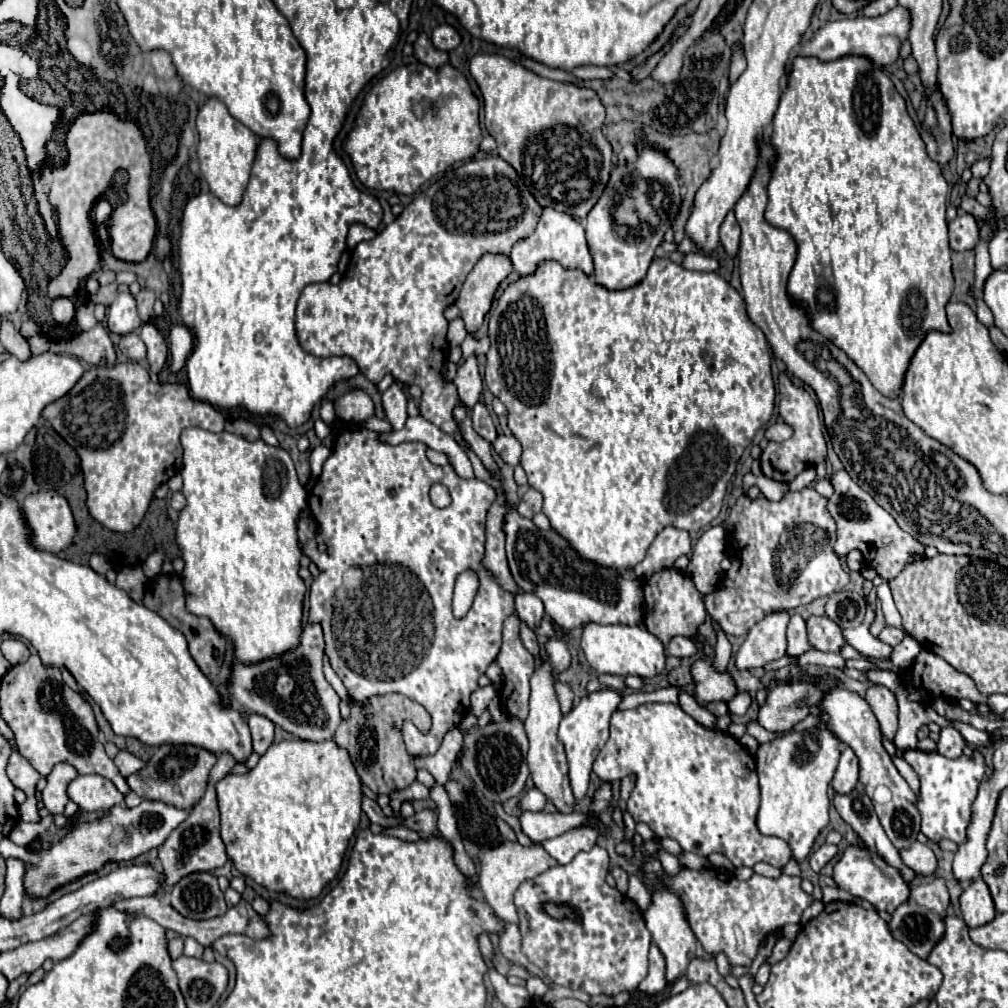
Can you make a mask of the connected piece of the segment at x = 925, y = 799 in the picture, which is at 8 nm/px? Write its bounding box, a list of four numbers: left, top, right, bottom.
[902,748,986,844]

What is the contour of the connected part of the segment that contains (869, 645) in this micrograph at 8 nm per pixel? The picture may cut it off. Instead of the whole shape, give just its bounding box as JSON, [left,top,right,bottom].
[844,602,894,660]

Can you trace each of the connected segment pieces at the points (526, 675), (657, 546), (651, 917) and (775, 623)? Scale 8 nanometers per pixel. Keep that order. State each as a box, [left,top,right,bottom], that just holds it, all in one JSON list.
[[496,614,534,720],[636,528,690,582],[644,882,696,982],[736,610,790,668]]

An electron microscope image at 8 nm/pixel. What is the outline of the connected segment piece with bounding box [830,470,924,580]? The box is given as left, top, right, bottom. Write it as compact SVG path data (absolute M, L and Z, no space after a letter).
M836 472L832 476L832 486L834 496L830 498L830 512L834 512L838 522L838 540L834 544L834 552L838 552L838 556L846 556L850 550L860 550L866 562L874 566L884 580L896 578L906 564L922 560L924 546L918 544L908 532L898 528L894 518L884 508L880 508L874 498L848 476L848 472Z

